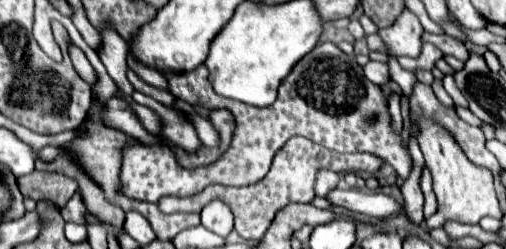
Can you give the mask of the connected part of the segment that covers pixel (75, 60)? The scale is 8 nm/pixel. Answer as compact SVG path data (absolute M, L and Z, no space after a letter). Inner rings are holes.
M72 42L68 44L68 54L70 54L72 64L74 64L74 70L80 74L80 78L94 88L96 82L98 82L98 74L96 74L96 70L94 70L94 66L88 62L86 54L84 54L76 44L72 44Z

